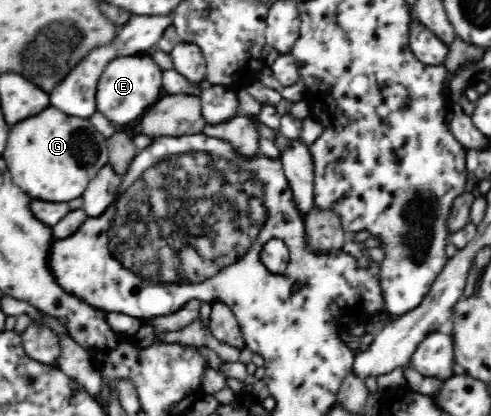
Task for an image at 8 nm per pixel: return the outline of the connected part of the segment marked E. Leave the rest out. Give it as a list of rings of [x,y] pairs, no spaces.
[[[146,54],[115,58],[106,65],[102,78],[98,82],[96,91],[98,112],[102,112],[115,124],[128,124],[131,120],[140,118],[144,110],[160,98],[164,70],[158,68],[151,55],[148,55],[150,58],[144,56]]]

